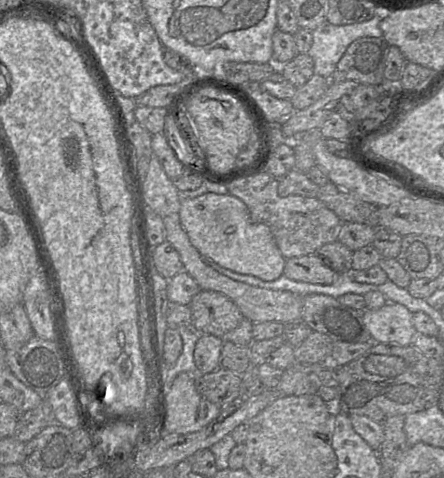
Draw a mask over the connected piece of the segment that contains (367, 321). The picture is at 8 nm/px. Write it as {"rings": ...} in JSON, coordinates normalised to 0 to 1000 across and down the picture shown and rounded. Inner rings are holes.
{"rings":[[[872,632],[851,646],[822,646],[818,674],[842,715],[919,724],[939,699],[928,657],[905,636]]]}

